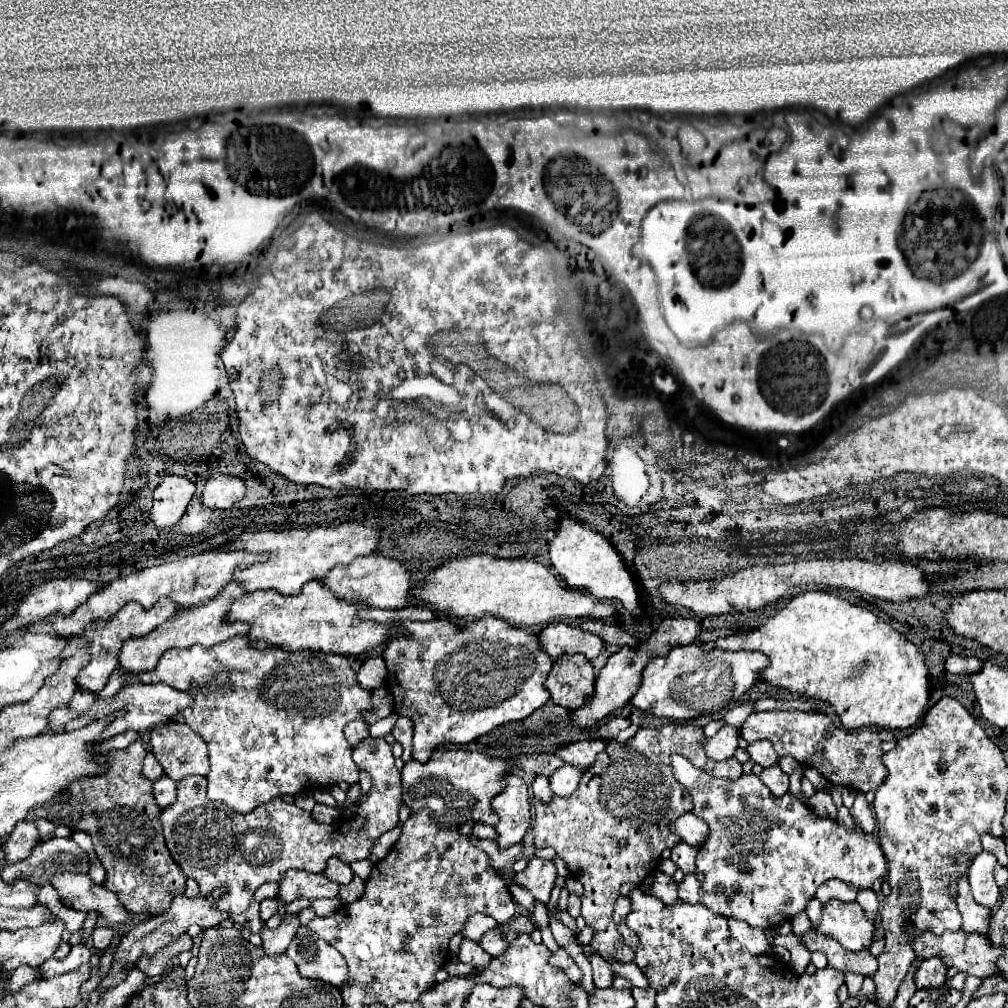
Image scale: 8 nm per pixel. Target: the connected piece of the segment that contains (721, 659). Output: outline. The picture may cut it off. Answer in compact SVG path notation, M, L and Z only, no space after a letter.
M700 643L676 647L668 655L656 655L648 661L642 673L642 683L630 703L656 717L668 717L676 721L712 715L728 707L728 703L738 701L762 677L762 671L768 667L768 663L768 657L758 651L704 651Z

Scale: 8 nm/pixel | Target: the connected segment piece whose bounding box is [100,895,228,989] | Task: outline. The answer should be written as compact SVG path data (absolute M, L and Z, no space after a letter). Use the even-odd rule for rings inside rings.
M178 895L174 897L172 905L168 911L164 911L162 915L156 915L156 917L150 917L146 921L140 921L138 925L134 925L120 941L118 949L116 949L116 959L112 963L112 971L102 979L100 987L108 989L116 983L120 983L124 977L126 977L126 971L132 969L138 961L140 955L152 955L156 949L162 949L164 945L168 945L172 939L178 939L184 931L188 931L190 925L200 925L202 929L212 929L212 927L218 927L220 921L224 921L228 915L224 913L216 913L216 909L210 907L210 901L212 897L194 897L194 899L188 899L186 895ZM120 963L126 965L126 969L120 969Z

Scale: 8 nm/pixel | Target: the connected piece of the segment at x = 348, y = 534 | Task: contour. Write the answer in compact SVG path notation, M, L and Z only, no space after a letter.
M346 521L336 527L314 527L314 529L290 529L290 531L260 531L244 533L232 543L236 549L240 545L256 545L256 553L270 553L270 559L252 569L236 573L234 581L244 583L246 591L274 589L282 595L300 595L302 587L312 579L324 579L336 565L350 565L360 555L378 553L380 533L358 521Z

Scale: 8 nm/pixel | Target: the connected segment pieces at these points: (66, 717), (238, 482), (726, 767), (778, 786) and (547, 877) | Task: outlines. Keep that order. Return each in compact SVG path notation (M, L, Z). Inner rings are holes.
M56 709L56 713L52 713L52 721L50 721L50 729L52 731L62 731L64 725L72 719L72 713L68 709Z
M214 475L202 491L202 503L210 509L230 509L246 495L244 479L234 475Z
M736 759L722 761L722 773L728 773L730 779L738 779L742 775L742 765Z
M772 765L772 767L766 767L760 775L762 783L770 789L770 793L774 797L782 797L784 793L788 793L788 775L778 767L778 765Z
M532 857L528 861L528 867L522 873L514 875L514 883L526 887L534 895L534 899L538 899L544 905L550 901L550 891L554 887L554 881L556 881L554 863L538 857Z

